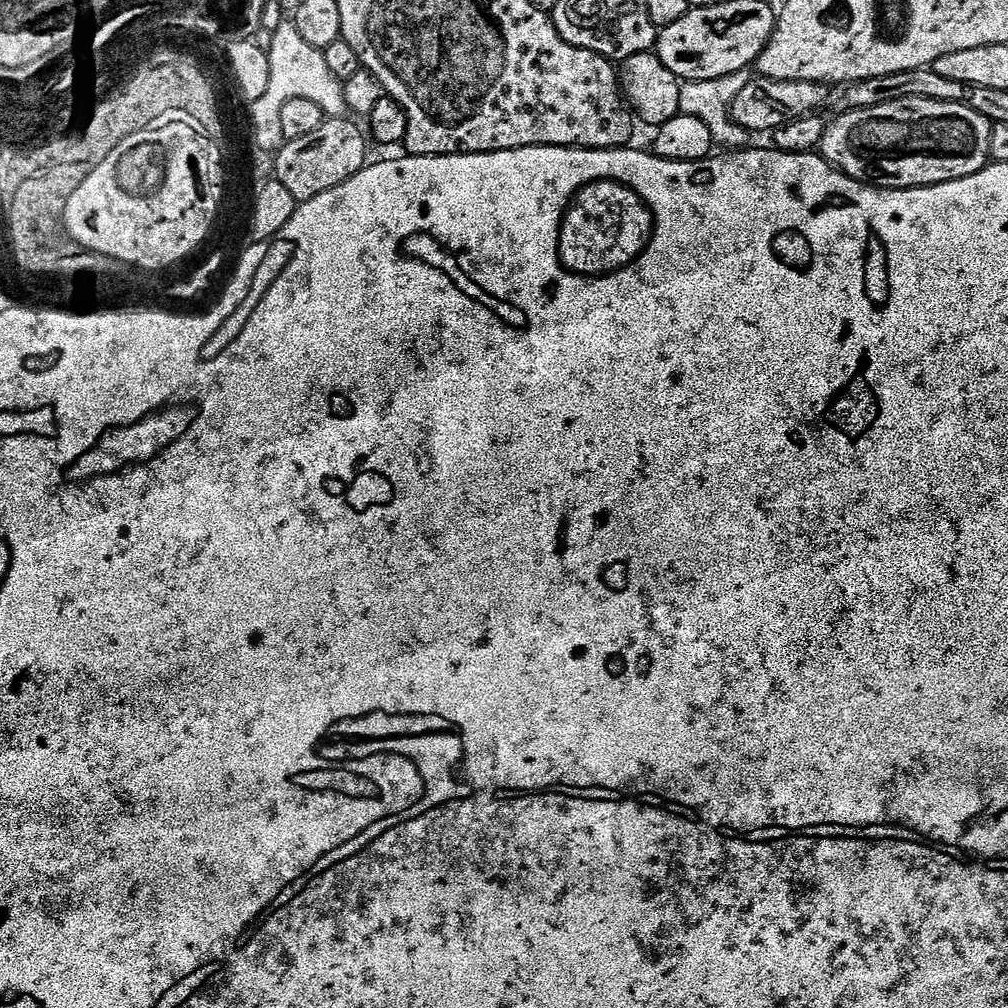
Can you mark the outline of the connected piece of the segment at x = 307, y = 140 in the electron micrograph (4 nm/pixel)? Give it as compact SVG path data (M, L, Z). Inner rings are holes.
M328 118L325 119L322 126L318 126L318 130L313 130L311 134L305 134L302 138L294 138L287 141L275 153L276 172L275 179L282 182L282 186L286 186L286 190L290 190L290 194L294 194L294 198L298 202L305 200L313 200L318 198L318 194L326 194L326 190L334 190L334 186L342 186L342 182L346 182L350 178L354 178L354 174L358 174L366 166L368 156L368 144L366 132L363 127L359 128L355 124L355 119L349 118Z

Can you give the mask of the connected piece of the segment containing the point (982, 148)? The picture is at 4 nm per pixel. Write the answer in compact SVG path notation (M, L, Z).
M902 98L894 102L882 102L882 106L853 108L841 113L833 124L831 121L825 127L818 152L829 164L836 165L841 172L863 184L877 188L929 188L978 174L990 163L993 123L965 104L926 98Z

